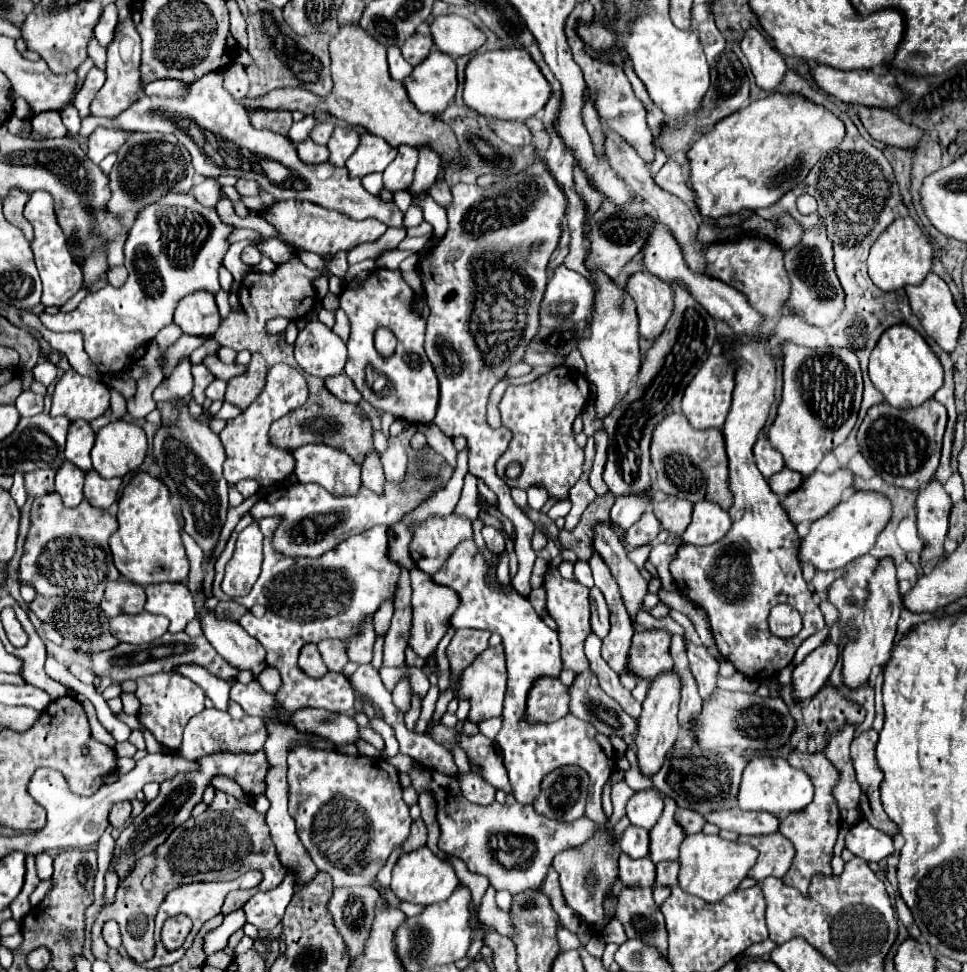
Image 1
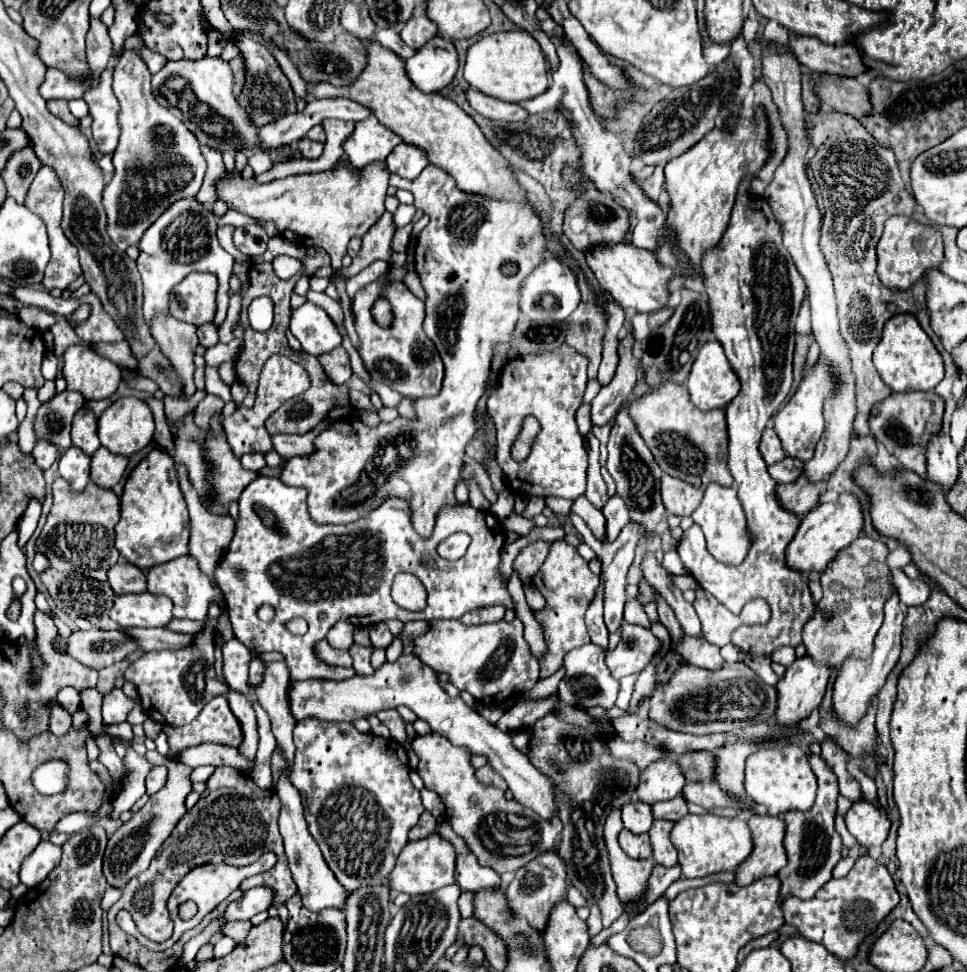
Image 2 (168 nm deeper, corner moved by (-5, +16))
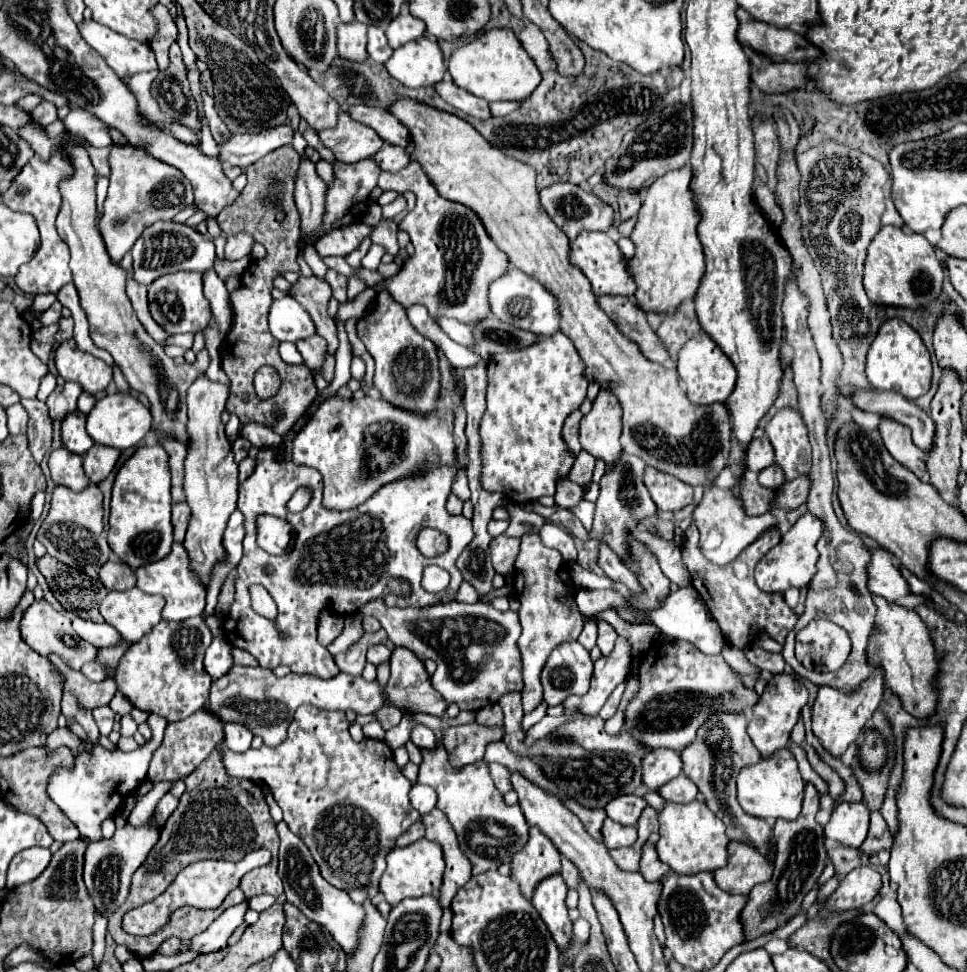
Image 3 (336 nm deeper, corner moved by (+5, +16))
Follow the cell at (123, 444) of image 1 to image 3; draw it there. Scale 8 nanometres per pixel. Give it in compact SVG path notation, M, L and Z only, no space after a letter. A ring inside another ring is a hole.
M116 392L116 394L106 394L94 404L86 420L86 430L96 444L126 450L130 446L136 446L146 436L146 432L150 430L150 424L152 424L150 410L138 398Z

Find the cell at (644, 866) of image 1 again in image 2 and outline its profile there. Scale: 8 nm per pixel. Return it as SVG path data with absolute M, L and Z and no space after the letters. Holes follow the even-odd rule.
M622 830L620 836L620 846L630 858L652 858L652 846L648 840L648 834L632 834L630 830Z

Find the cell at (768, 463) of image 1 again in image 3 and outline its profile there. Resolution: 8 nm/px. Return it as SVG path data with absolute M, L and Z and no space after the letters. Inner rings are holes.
M756 432L746 450L746 468L752 472L760 472L770 464L774 464L772 444L764 432Z

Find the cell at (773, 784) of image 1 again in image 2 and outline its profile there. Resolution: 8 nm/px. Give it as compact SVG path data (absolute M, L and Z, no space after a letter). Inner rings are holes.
M768 746L760 748L746 760L746 796L752 798L758 806L766 808L768 814L778 816L788 810L808 810L814 804L816 796L816 776L806 760L806 754L796 746Z

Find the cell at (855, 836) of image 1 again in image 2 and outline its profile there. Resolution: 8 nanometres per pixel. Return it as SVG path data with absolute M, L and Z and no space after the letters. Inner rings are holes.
M860 800L852 804L848 814L844 816L848 832L858 840L858 844L870 848L870 846L882 846L882 842L888 838L890 820L886 814L878 812L872 804Z

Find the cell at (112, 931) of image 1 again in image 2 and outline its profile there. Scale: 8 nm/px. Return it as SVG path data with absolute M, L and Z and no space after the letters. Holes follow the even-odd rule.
M268 852L268 854L262 854L254 864L248 864L248 866L244 866L244 868L236 868L236 866L226 866L226 864L204 864L204 866L196 866L192 872L188 872L182 880L180 880L180 884L174 888L174 892L172 892L172 896L170 896L170 900L168 900L168 910L170 910L170 918L172 918L172 922L174 922L174 934L172 934L172 938L170 940L166 940L166 942L162 942L162 944L156 944L156 942L152 942L152 940L148 940L148 938L144 938L142 934L138 934L138 930L136 930L136 926L134 926L134 922L132 922L132 918L130 918L130 914L128 912L124 912L124 910L120 910L118 912L118 916L116 916L116 922L118 922L118 926L126 932L126 934L130 934L130 936L134 936L142 946L146 946L146 948L150 948L150 950L154 950L154 952L164 952L164 950L168 950L168 948L172 948L172 944L186 932L186 930L190 930L190 928L194 928L196 924L200 924L200 920L210 912L210 910L214 910L224 898L228 898L238 886L240 886L240 882L244 880L244 878L248 878L248 876L254 876L254 874L262 874L262 872L266 872L266 870L270 870L272 866L276 864L276 854L272 854L272 852ZM184 900L194 900L198 907L198 911L196 916L192 918L192 920L188 920L188 922L182 922L180 918L178 918L178 906L184 902Z

